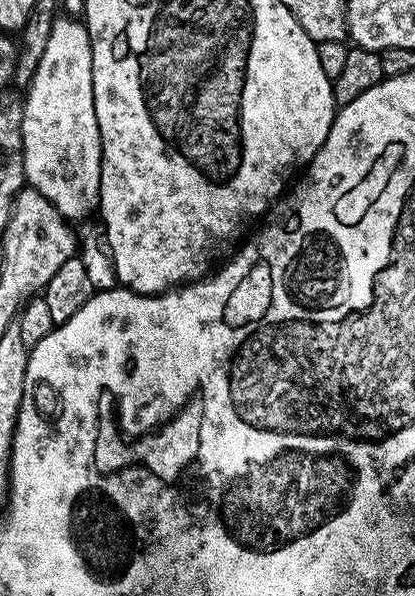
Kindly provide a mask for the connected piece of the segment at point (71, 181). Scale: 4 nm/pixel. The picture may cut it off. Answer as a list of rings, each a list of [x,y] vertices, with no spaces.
[[[59,16],[51,28],[51,37],[47,39],[47,48],[43,51],[43,60],[39,60],[39,68],[35,72],[32,82],[27,87],[23,105],[25,115],[21,121],[23,132],[23,168],[25,169],[25,181],[32,189],[37,190],[62,214],[66,220],[73,218],[85,218],[89,213],[98,209],[101,201],[101,137],[99,136],[99,120],[95,120],[95,92],[93,91],[93,53],[91,52],[91,36],[84,21],[73,16]]]

